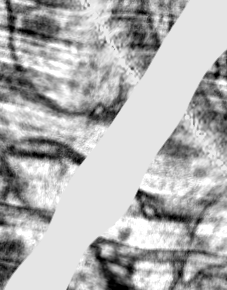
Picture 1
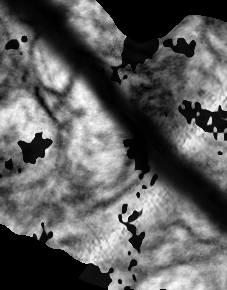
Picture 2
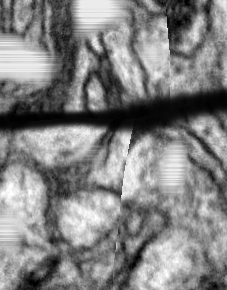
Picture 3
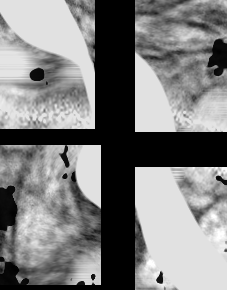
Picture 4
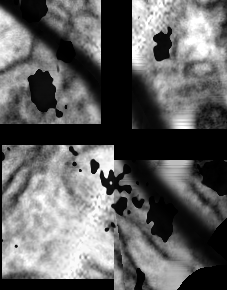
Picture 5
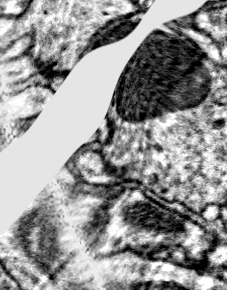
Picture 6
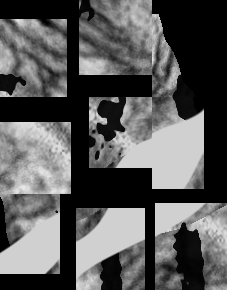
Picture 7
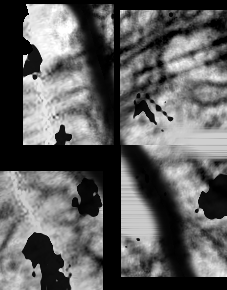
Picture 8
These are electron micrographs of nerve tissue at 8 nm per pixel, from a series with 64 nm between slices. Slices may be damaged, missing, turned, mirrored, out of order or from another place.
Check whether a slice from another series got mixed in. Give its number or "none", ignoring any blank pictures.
6

